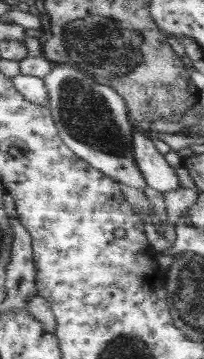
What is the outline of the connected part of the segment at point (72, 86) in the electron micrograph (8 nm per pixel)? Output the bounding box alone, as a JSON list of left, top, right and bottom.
[43,63,148,190]

